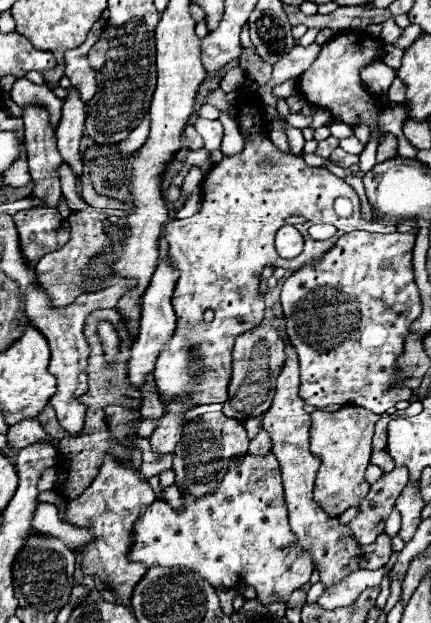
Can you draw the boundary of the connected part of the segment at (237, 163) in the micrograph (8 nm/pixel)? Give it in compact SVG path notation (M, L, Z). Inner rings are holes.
M245 95L245 101L239 103L239 117L237 117L239 131L245 139L245 149L233 157L223 157L219 165L213 165L213 169L205 175L205 181L201 185L203 201L201 208L193 216L185 219L174 219L166 227L166 240L169 241L169 259L173 265L181 271L181 277L177 281L175 293L173 293L173 309L177 315L177 327L165 349L161 349L155 365L155 381L159 387L161 401L171 401L179 397L187 405L203 405L203 403L225 403L227 401L227 387L231 381L231 349L235 339L261 325L265 319L265 303L259 289L259 273L267 265L283 267L297 271L307 261L321 257L339 235L349 231L371 231L371 233L391 233L397 231L397 225L385 223L371 223L365 221L361 215L361 201L357 193L339 177L335 177L331 171L321 167L309 167L301 157L295 157L291 153L279 151L271 139L265 135L265 117L263 117L263 105L257 97ZM337 197L347 197L353 203L353 213L349 217L339 217L333 209L333 201ZM289 215L303 215L307 217L305 229L313 223L331 223L337 227L337 235L327 241L315 241L309 237L309 233L301 233L305 239L303 253L295 259L283 259L275 251L275 235L285 225L285 217ZM207 309L213 309L215 319L211 323L203 321L203 313Z

